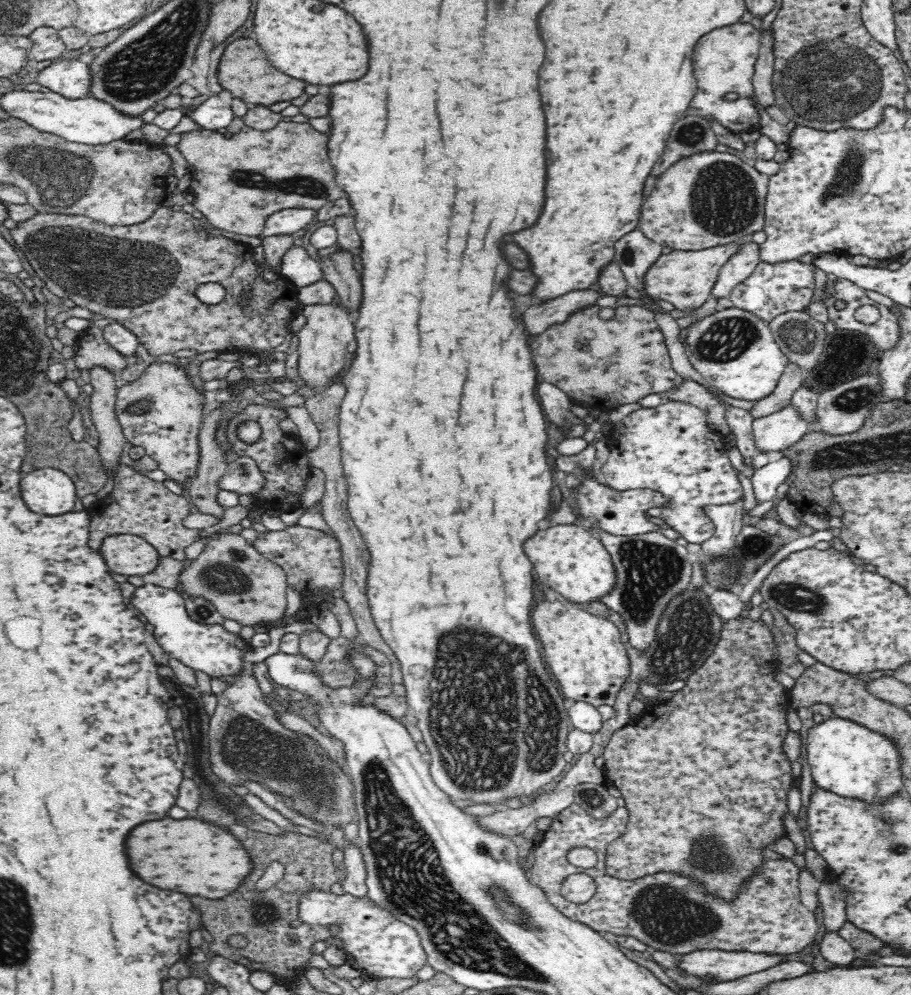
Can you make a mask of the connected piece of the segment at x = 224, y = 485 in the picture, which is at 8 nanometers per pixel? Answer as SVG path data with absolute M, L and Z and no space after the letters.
M249 456L238 457L228 463L226 474L220 478L218 487L222 490L234 491L240 494L254 495L260 488L264 488L266 477L258 469L258 463Z

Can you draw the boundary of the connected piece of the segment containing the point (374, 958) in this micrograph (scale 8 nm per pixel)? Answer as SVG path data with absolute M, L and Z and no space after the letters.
M308 890L298 902L298 920L338 928L335 938L342 940L346 963L374 978L410 978L427 963L427 954L415 930L396 920L376 906L367 895L358 898L345 893L336 895L321 890Z

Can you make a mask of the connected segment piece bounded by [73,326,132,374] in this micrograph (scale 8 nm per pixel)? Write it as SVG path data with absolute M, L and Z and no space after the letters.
M94 326L79 333L73 360L78 370L90 370L101 366L116 374L124 370L132 361L118 350L109 347L102 329Z

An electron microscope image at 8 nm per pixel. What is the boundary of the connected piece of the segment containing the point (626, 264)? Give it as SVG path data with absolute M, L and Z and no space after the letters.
M640 229L625 234L615 242L613 261L620 265L628 286L638 290L640 299L646 303L654 302L648 300L649 296L643 288L643 278L662 254L662 248L661 243L650 240Z

